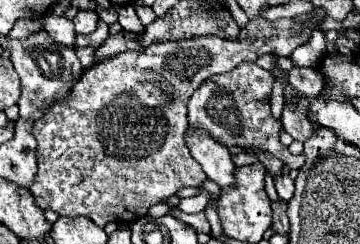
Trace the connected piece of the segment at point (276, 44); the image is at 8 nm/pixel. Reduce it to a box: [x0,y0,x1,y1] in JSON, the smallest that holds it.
[30,18,312,228]

